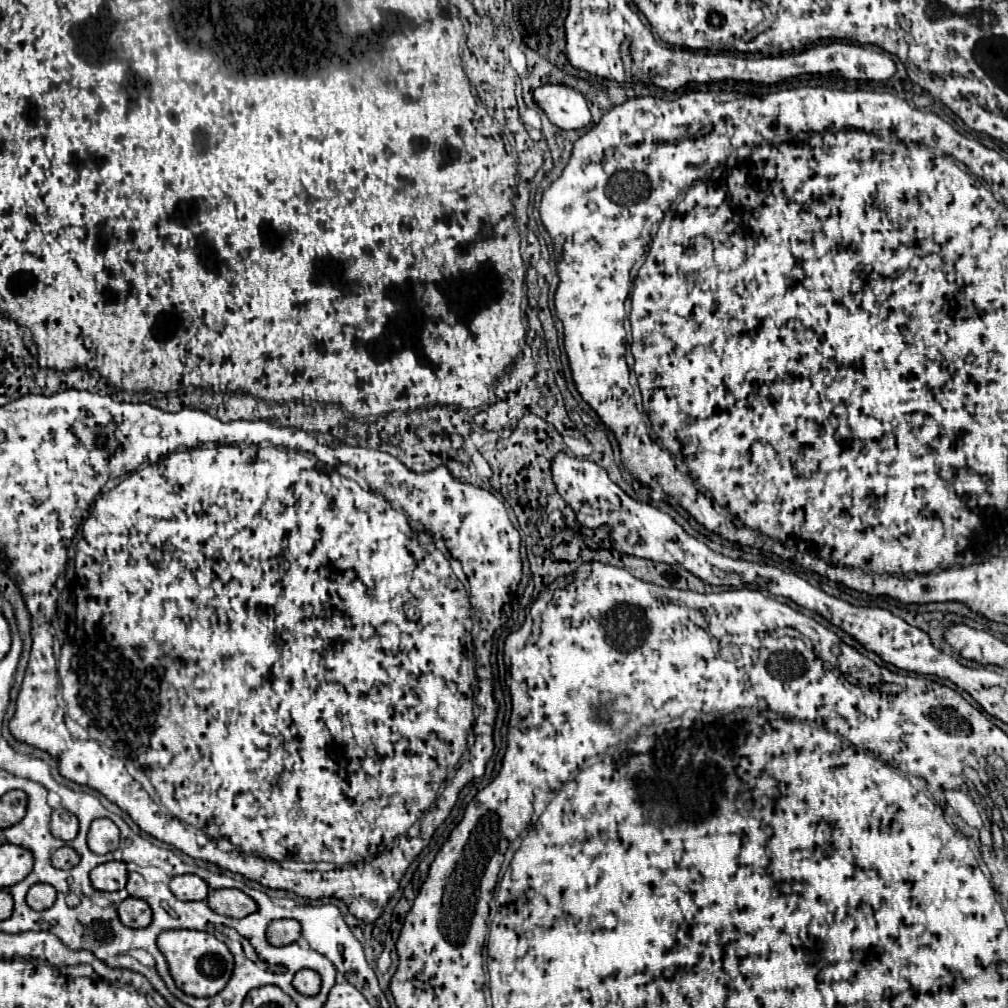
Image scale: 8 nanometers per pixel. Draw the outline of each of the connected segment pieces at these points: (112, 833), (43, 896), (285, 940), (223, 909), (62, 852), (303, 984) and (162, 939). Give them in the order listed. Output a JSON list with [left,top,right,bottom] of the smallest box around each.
[[87,818,119,854],[27,884,55,910],[267,920,301,946],[207,890,257,918],[51,846,79,870],[293,970,321,996],[157,930,233,998]]

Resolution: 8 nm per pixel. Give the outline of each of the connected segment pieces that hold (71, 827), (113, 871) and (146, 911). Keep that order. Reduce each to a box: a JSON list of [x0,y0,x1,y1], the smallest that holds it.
[[51,808,79,840],[89,860,127,892],[117,898,151,928]]

